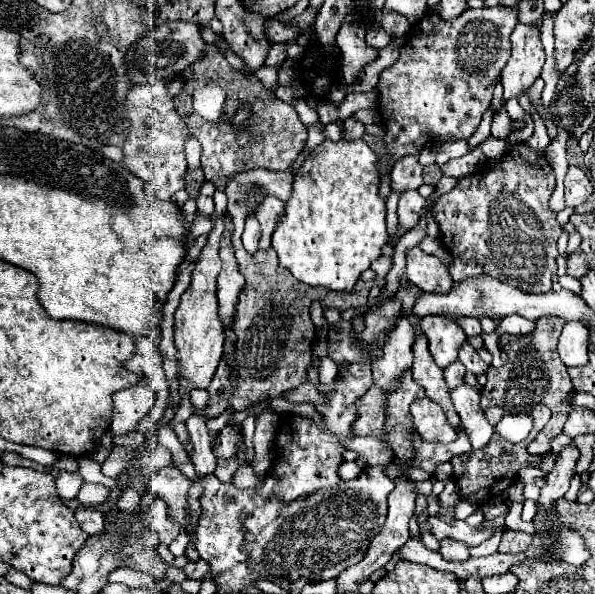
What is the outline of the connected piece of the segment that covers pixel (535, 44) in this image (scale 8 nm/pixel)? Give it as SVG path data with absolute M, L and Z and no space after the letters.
M523 24L515 26L511 34L511 44L513 44L511 58L501 72L503 82L501 104L527 92L529 86L539 78L541 68L545 64L545 52L537 28Z

